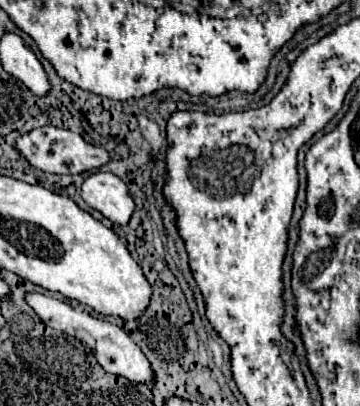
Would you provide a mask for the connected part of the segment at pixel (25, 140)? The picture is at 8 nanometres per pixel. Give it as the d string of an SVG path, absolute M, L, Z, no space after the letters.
M42 126L28 132L26 136L20 136L16 142L16 148L34 168L42 172L52 172L52 174L82 174L110 162L110 154L104 148L88 144L82 136L56 126Z

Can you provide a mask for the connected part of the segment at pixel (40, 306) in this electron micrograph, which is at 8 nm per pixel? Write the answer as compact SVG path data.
M26 294L26 300L28 304L36 310L36 314L42 318L44 324L56 328L56 330L62 330L74 338L78 338L80 342L88 342L90 350L94 352L98 364L108 372L108 374L114 374L114 376L122 376L134 384L152 384L156 382L156 374L154 374L154 368L152 364L148 362L148 358L144 356L144 352L132 342L132 338L120 330L116 324L110 324L106 320L100 320L100 318L94 318L82 310L76 310L68 304L64 304L62 300L56 300L52 296L44 296L44 294Z

